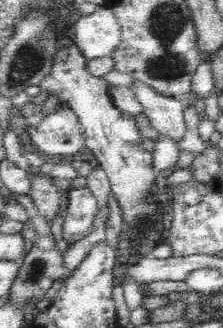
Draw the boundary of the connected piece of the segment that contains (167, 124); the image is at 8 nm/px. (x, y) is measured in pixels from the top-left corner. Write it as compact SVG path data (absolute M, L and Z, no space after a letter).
M134 80L129 88L155 129L162 135L172 137L176 142L180 141L186 131L183 98L160 95L153 87L138 80Z

